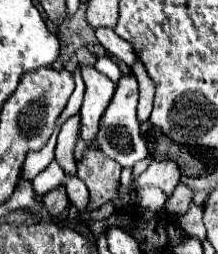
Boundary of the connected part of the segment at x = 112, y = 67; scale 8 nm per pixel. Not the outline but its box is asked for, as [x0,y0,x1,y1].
[94,57,120,83]

